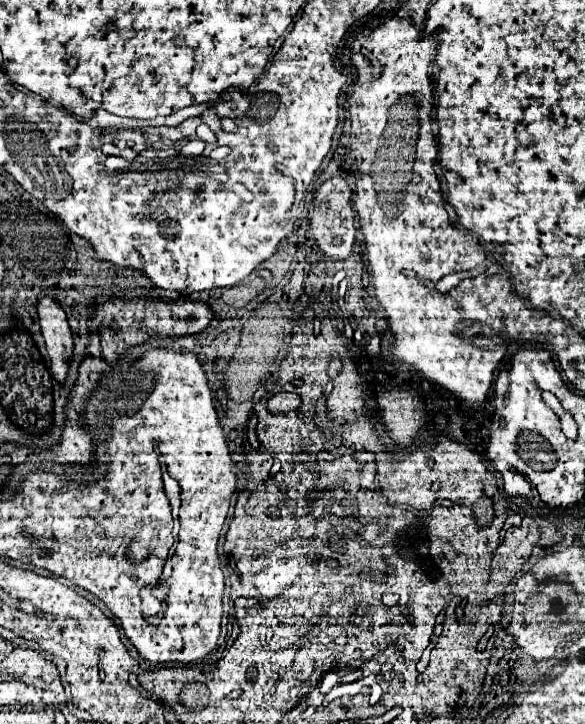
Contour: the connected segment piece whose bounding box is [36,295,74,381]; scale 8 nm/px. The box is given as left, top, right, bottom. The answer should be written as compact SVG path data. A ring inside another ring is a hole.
M46 295L38 297L36 311L40 317L40 329L46 341L46 349L52 359L52 375L56 377L56 381L64 381L68 371L68 361L74 349L66 313L54 297L46 297Z

